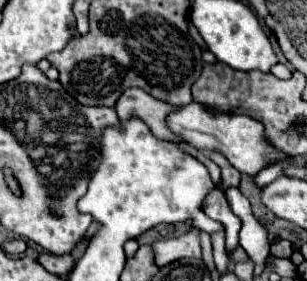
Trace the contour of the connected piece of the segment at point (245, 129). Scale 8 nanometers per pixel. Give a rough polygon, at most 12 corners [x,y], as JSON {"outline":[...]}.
{"outline":[[198,102],[170,114],[194,148],[220,150],[256,176],[290,158],[242,114],[210,114]]}

